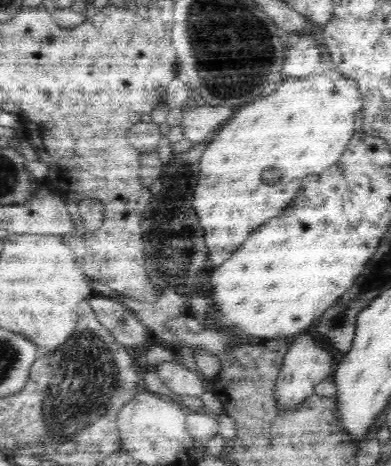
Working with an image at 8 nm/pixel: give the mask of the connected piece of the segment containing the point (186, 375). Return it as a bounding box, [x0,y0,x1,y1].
[156,361,205,397]

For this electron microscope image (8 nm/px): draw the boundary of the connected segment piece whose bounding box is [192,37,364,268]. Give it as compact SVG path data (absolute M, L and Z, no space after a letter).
M302 37L297 44L290 47L286 52L286 57L284 63L284 68L282 68L282 76L286 76L288 80L284 80L280 86L275 87L270 96L266 98L260 98L260 100L254 100L250 104L244 104L236 114L234 118L226 121L224 128L219 128L217 132L212 136L212 141L207 144L207 148L200 159L200 180L198 180L198 185L196 190L194 190L194 200L192 200L192 206L196 210L196 216L198 216L198 222L204 230L204 240L206 240L206 246L210 250L210 262L207 262L209 266L220 266L223 262L226 262L230 258L230 254L262 224L266 223L272 218L276 218L280 212L288 206L288 203L295 198L296 194L300 191L302 187L302 180L306 176L321 174L327 168L330 168L333 164L336 164L339 161L339 158L342 156L342 153L346 150L352 135L359 128L359 118L360 113L364 110L364 101L362 101L362 95L360 94L358 85L348 79L348 77L342 75L338 70L329 70L323 74L314 74L314 64L318 64L321 60L325 60L325 57L322 57L322 52L318 45L322 43L321 40L312 37Z

